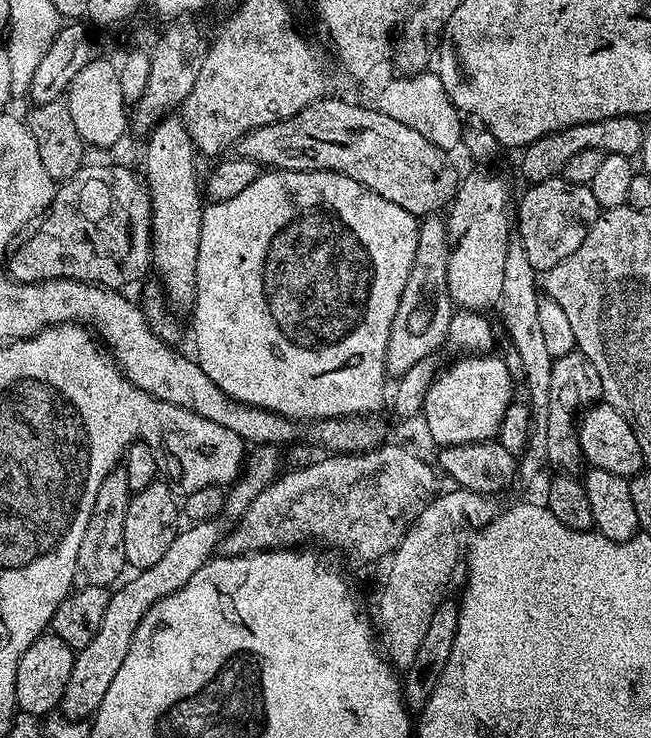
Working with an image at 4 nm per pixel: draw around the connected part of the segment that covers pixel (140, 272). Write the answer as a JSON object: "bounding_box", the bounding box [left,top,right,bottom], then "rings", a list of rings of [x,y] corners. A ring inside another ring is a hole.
{"bounding_box":[7,163,152,290],"rings":[[[85,163],[78,174],[57,187],[52,207],[32,230],[36,232],[29,231],[23,237],[24,245],[22,240],[19,247],[7,257],[8,275],[23,284],[66,279],[85,280],[88,284],[117,290],[128,290],[131,284],[139,285],[152,268],[152,200],[148,197],[147,183],[137,176],[120,164]]]}

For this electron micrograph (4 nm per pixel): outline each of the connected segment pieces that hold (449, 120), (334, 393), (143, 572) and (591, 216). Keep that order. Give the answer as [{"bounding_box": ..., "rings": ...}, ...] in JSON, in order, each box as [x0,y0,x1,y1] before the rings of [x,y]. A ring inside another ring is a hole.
[{"bounding_box":[378,70,462,150],"rings":[[[425,70],[416,76],[403,74],[395,77],[380,92],[378,107],[381,112],[390,114],[398,122],[410,126],[410,130],[418,130],[422,138],[434,142],[434,146],[445,150],[460,148],[462,144],[462,113],[454,106],[450,94],[446,94],[446,86],[442,86],[439,75],[435,71]]]},{"bounding_box":[191,171,419,422],"rings":[[[261,171],[260,177],[234,198],[209,203],[204,209],[202,238],[198,242],[196,302],[191,313],[192,332],[196,335],[196,363],[206,370],[210,382],[230,394],[230,398],[243,404],[269,408],[293,422],[319,422],[336,416],[379,413],[384,404],[386,342],[390,338],[394,310],[398,310],[398,302],[402,298],[402,286],[406,286],[406,277],[410,275],[410,266],[414,262],[414,250],[418,250],[419,229],[417,217],[402,210],[402,206],[394,206],[394,202],[386,202],[382,194],[374,194],[374,190],[354,182],[354,178],[346,178],[346,174]]]},{"bounding_box":[59,445,282,721],"rings":[[[255,445],[247,453],[242,475],[225,491],[223,513],[213,520],[197,520],[189,523],[189,528],[181,527],[159,562],[154,562],[154,566],[149,568],[139,569],[133,580],[125,579],[115,589],[117,592],[113,591],[109,595],[98,634],[94,634],[94,638],[90,638],[90,642],[86,642],[86,646],[75,653],[76,661],[70,670],[70,682],[66,682],[66,690],[60,699],[59,715],[83,721],[96,715],[98,706],[102,706],[102,698],[106,698],[106,690],[110,690],[110,682],[114,682],[118,669],[122,666],[122,658],[126,658],[130,651],[134,630],[138,630],[138,622],[142,622],[146,610],[150,610],[150,606],[154,606],[154,602],[161,596],[169,596],[186,586],[186,582],[190,582],[190,578],[194,578],[194,574],[198,574],[198,570],[202,570],[202,566],[213,559],[215,552],[212,551],[221,547],[224,537],[232,531],[240,517],[246,514],[258,494],[275,482],[281,471],[280,460],[282,464],[282,452],[277,445]]]},{"bounding_box":[514,175,602,274],"rings":[[[563,175],[525,189],[520,209],[514,212],[514,228],[520,231],[518,243],[526,250],[530,266],[534,266],[537,273],[543,274],[549,268],[558,266],[562,258],[570,258],[570,254],[582,246],[582,238],[586,238],[590,226],[594,226],[602,209],[589,185],[566,182]]]}]

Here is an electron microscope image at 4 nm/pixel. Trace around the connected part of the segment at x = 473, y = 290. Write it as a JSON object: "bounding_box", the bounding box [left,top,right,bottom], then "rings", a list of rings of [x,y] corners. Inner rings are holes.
{"bounding_box":[446,172,510,310],"rings":[[[472,172],[469,176],[465,175],[460,181],[460,185],[456,187],[456,195],[452,197],[452,203],[447,209],[446,223],[448,225],[448,243],[450,245],[449,261],[446,264],[446,282],[448,283],[448,294],[451,296],[453,305],[459,306],[464,310],[488,310],[491,306],[499,305],[500,295],[502,294],[502,270],[506,270],[506,254],[508,253],[508,245],[510,237],[508,237],[508,228],[510,232],[510,208],[508,212],[508,186],[501,182],[492,174],[486,172]]]}

